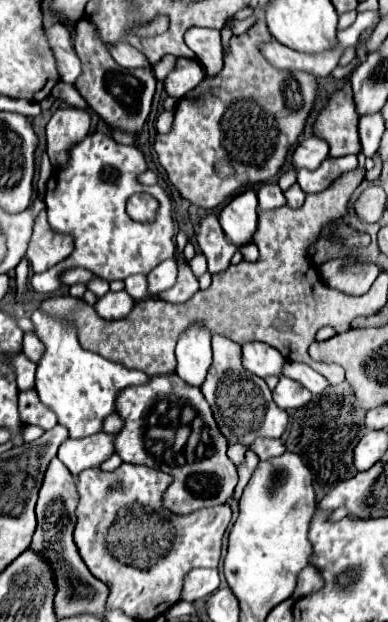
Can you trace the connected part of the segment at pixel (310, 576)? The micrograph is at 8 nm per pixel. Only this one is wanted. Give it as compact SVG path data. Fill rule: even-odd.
M307 566L307 568L303 568L303 572L299 572L299 580L297 580L297 588L295 588L293 598L307 596L307 594L319 590L321 586L323 586L323 580L321 580L319 572L313 566Z

